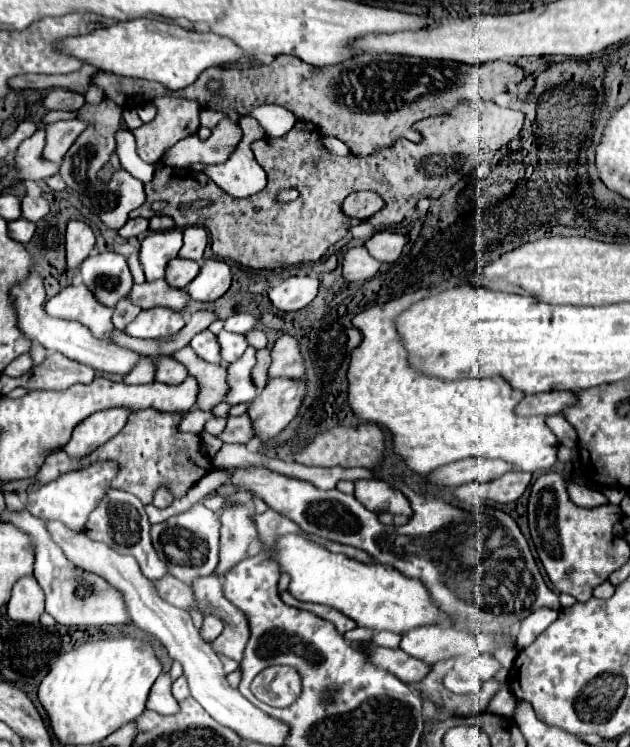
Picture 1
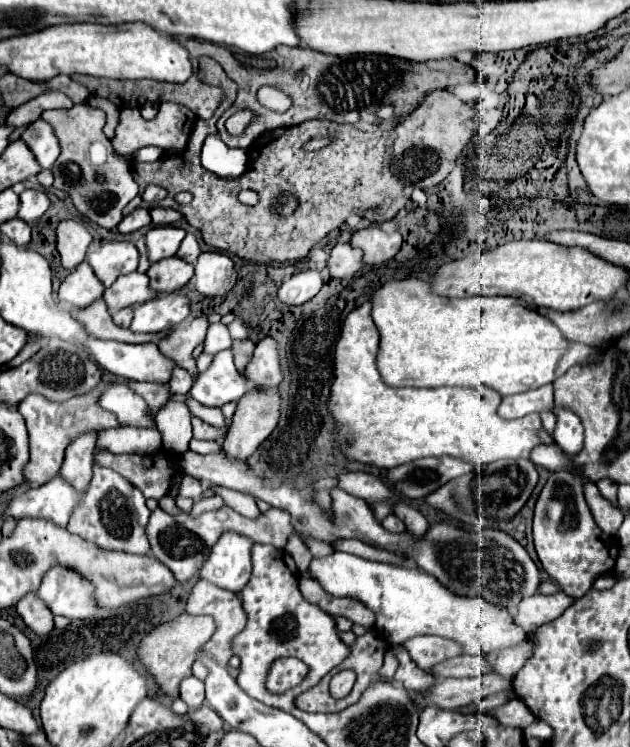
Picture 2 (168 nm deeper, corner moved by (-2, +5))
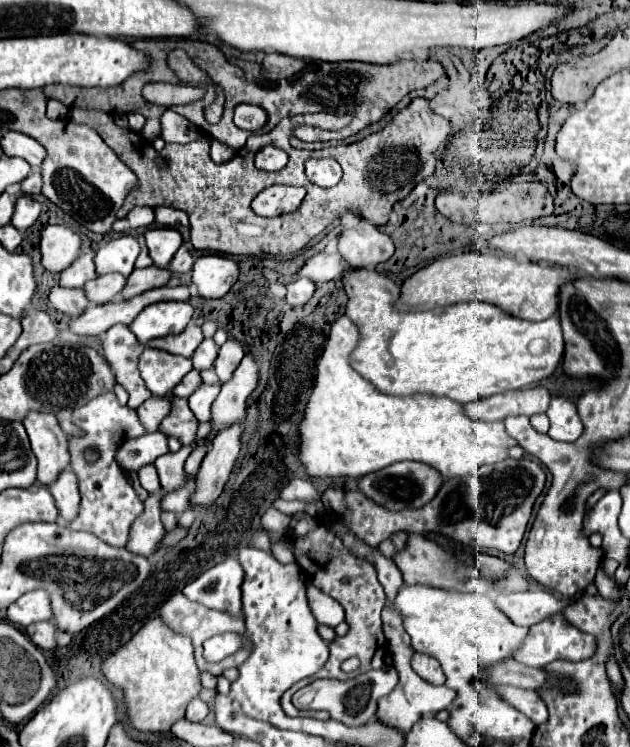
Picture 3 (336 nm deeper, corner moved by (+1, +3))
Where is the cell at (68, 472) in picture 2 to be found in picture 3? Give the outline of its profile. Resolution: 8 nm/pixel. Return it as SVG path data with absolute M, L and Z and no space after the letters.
M65 469L55 483L49 485L63 521L71 521L79 509L79 481L71 469Z

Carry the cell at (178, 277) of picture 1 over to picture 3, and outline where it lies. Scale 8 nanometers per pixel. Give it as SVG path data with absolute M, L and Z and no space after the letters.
M151 265L151 267L145 267L145 269L135 269L127 279L127 285L123 289L123 297L131 299L131 297L145 293L149 289L163 287L163 285L169 283L171 277L173 277L171 269L161 269L157 265Z

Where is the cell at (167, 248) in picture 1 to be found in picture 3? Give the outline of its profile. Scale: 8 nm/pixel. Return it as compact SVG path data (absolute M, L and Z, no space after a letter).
M149 229L145 233L145 241L147 241L149 257L153 259L153 263L159 267L167 267L175 251L183 243L183 237L175 229Z

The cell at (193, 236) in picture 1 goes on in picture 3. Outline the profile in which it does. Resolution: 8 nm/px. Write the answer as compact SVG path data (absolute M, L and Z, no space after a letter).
M181 245L179 251L173 255L173 259L171 259L171 263L169 263L169 269L171 269L173 273L177 273L177 275L185 275L185 273L191 271L191 267L193 267L193 257L191 257L191 253L187 251L187 247Z

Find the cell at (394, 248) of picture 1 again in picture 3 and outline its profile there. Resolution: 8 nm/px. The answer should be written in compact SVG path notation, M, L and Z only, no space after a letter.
M361 221L357 229L349 229L339 235L339 253L347 265L367 269L387 261L395 253L395 245L391 237L381 233L375 225Z

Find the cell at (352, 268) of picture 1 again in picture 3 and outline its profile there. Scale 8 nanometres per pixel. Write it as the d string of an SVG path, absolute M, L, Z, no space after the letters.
M317 253L299 271L301 277L309 277L315 283L335 281L343 273L343 257L339 253Z

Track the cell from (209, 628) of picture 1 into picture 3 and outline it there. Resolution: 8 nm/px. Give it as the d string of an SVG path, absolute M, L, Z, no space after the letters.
M159 617L147 621L129 643L109 655L103 661L103 673L113 685L123 689L129 705L129 719L139 731L169 731L171 725L185 715L185 707L193 697L205 699L213 709L215 691L203 689L199 683L191 639L169 631Z

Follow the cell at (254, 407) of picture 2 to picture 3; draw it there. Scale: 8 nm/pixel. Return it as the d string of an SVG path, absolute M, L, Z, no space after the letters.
M233 423L229 429L223 429L211 441L211 449L203 459L197 473L197 487L191 495L191 503L195 505L211 505L223 491L235 461L241 455L241 435L243 423Z

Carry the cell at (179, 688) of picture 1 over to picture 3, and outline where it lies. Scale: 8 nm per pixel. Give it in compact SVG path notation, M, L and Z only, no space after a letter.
M193 699L189 705L187 705L187 719L189 721L203 721L205 719L205 715L209 713L209 707L207 707L207 703L203 703L203 699Z

